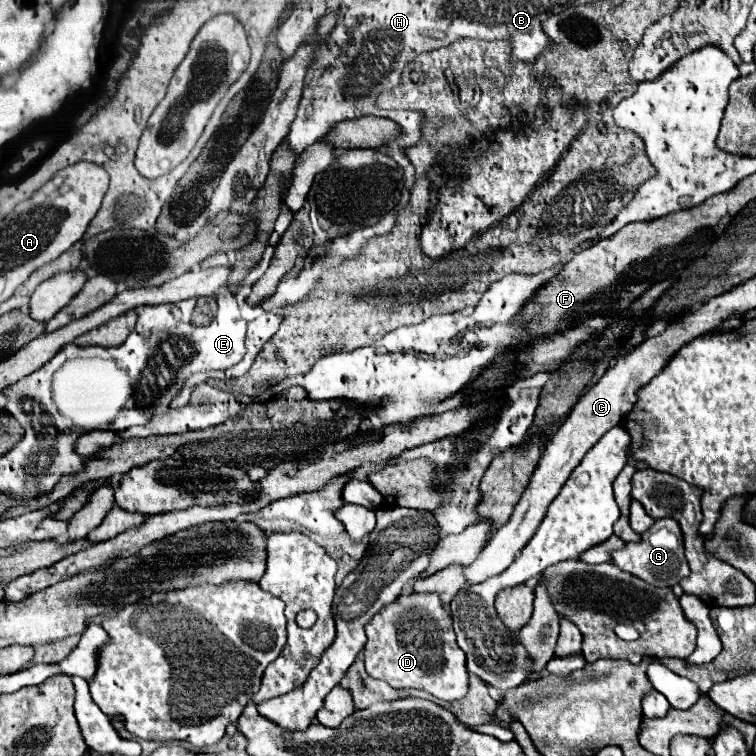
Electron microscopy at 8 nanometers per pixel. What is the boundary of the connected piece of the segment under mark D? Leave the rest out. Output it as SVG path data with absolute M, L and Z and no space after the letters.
M436 593L400 595L396 601L384 605L364 629L368 637L364 647L364 667L370 677L386 681L394 689L422 689L444 701L462 699L468 693L468 671L464 667L466 657L456 643L452 617Z

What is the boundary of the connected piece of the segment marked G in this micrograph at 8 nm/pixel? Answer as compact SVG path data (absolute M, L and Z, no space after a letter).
M664 517L658 519L648 531L640 533L640 541L636 543L628 543L622 549L616 549L610 553L610 561L620 567L622 571L636 575L638 579L650 583L650 585L658 585L658 587L674 587L682 577L686 577L690 573L688 563L684 559L684 545L682 545L682 535L680 535L680 527L674 519Z

